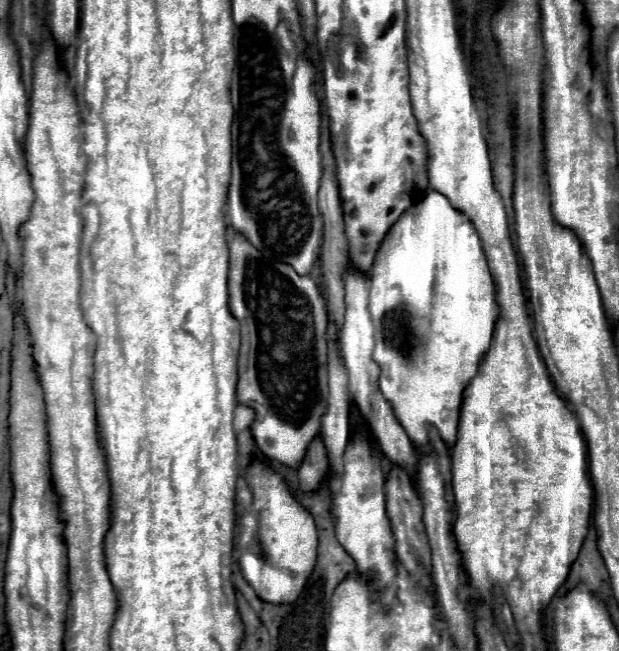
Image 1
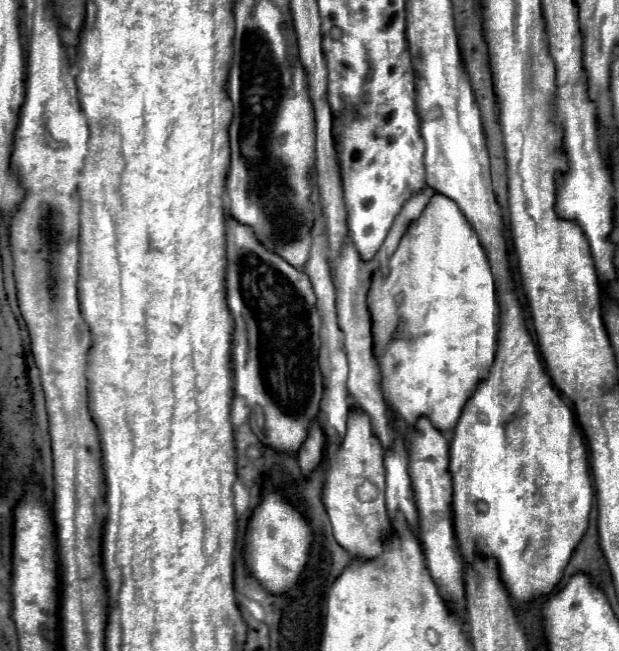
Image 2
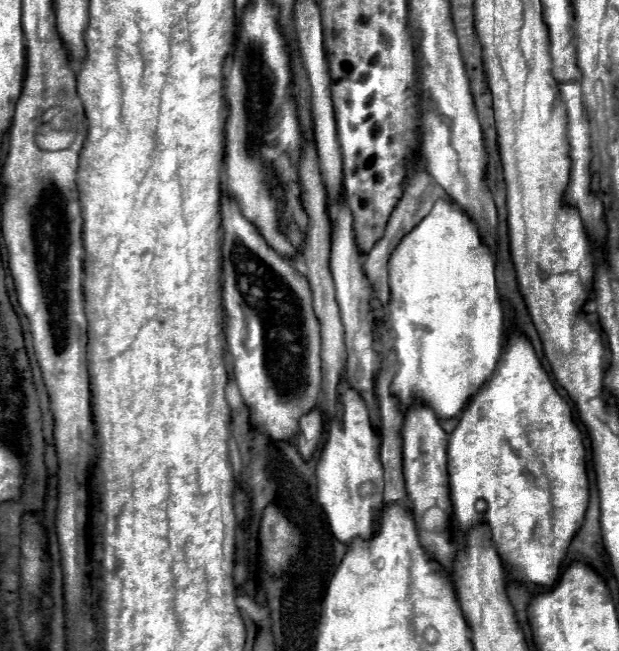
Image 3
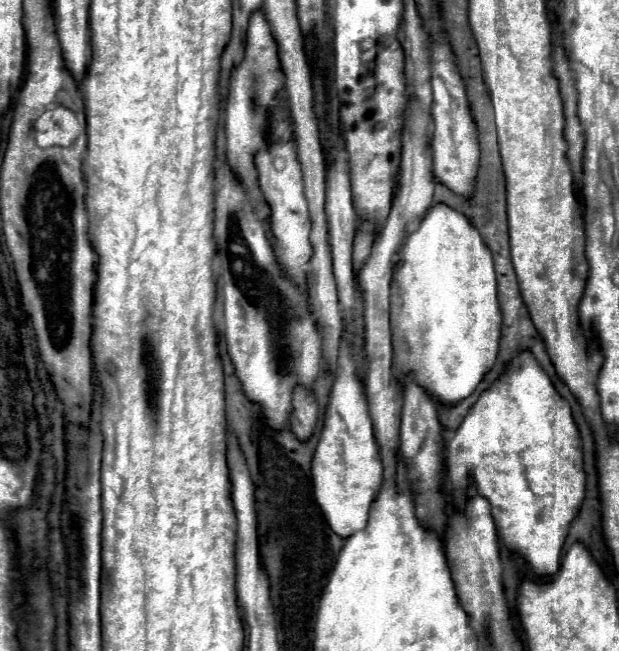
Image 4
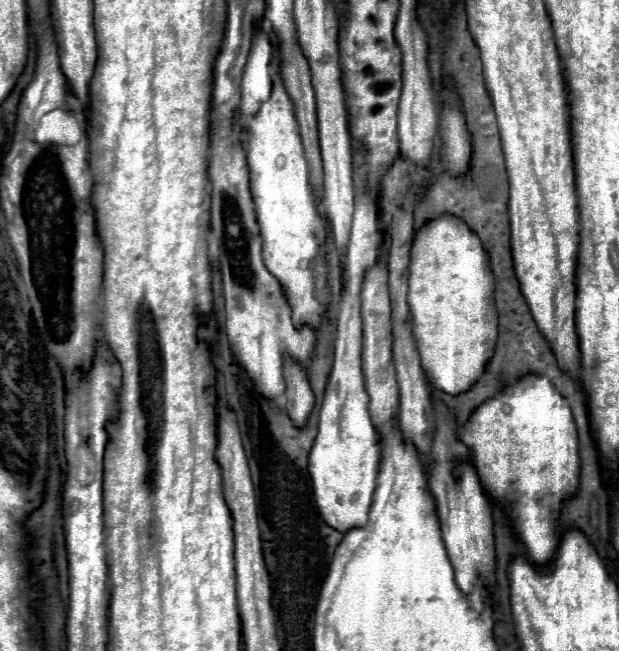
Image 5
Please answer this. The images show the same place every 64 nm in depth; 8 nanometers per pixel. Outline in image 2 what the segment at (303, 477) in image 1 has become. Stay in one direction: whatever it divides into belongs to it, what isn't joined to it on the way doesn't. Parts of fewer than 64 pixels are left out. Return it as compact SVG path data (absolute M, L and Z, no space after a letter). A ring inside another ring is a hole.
M314 420L314 424L310 424L310 436L306 436L306 444L302 444L302 448L298 450L298 462L304 474L308 474L320 464L322 450L324 450L324 432L318 420Z

